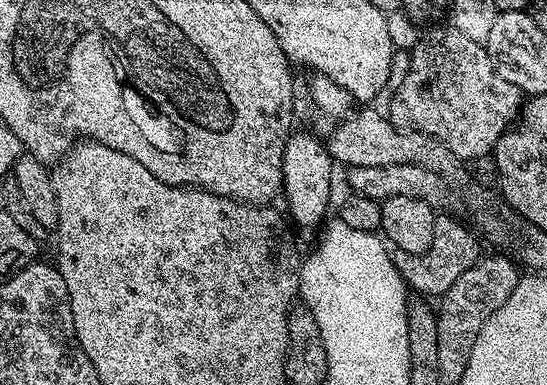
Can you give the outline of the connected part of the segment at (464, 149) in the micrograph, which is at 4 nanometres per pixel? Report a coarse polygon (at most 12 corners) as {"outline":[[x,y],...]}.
{"outline":[[467,30],[421,34],[393,127],[475,161],[522,106]]}

